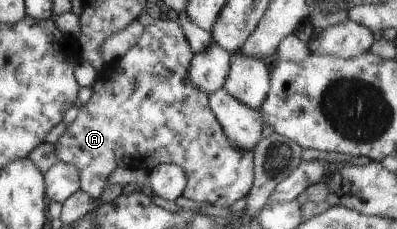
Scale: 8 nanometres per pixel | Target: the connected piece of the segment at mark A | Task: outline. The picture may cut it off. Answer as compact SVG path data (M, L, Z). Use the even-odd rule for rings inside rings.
M164 19L157 20L153 22L153 25L148 25L143 28L143 33L141 37L137 39L137 43L128 49L123 55L107 62L104 68L98 72L95 81L90 85L92 89L91 97L87 101L78 107L78 113L75 119L68 123L65 127L65 131L59 135L57 141L55 141L55 157L57 157L57 162L63 162L73 165L77 169L79 175L79 188L81 191L85 191L89 197L97 199L103 191L103 187L107 184L107 176L115 167L124 167L129 169L142 169L146 173L153 169L159 163L175 163L183 169L185 177L187 177L187 183L183 188L182 195L185 199L191 199L195 203L209 203L209 205L215 205L215 207L229 207L237 199L245 197L249 189L251 189L251 184L253 181L253 151L245 151L245 149L235 149L227 138L225 133L221 131L220 125L217 123L217 119L213 115L213 112L209 109L207 96L200 89L197 89L194 85L191 85L188 80L188 67L189 61L191 61L192 51L188 46L185 34L181 31L181 25L179 21L173 19L173 21Z

